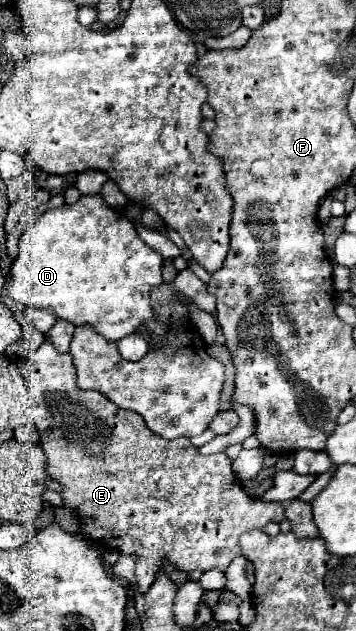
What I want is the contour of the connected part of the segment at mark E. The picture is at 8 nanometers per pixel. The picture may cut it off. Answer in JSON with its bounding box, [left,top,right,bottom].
[18,335,286,591]

